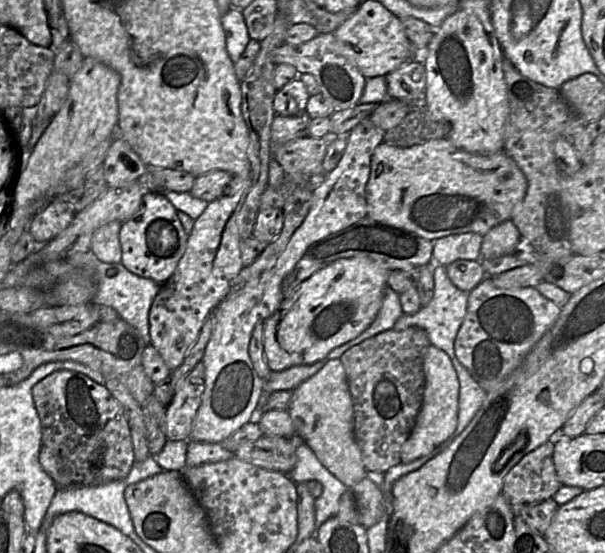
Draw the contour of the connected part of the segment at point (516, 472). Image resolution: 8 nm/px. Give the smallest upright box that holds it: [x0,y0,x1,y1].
[501,440,560,506]

